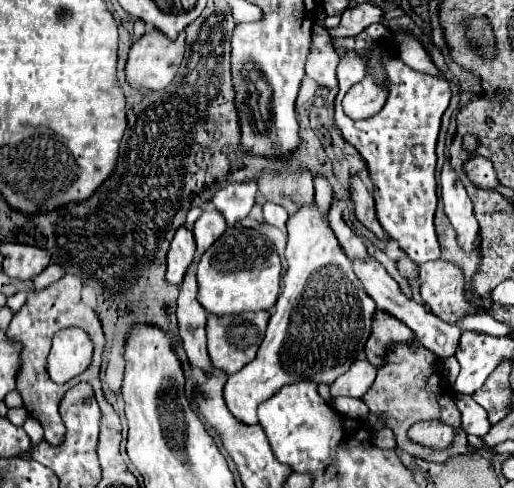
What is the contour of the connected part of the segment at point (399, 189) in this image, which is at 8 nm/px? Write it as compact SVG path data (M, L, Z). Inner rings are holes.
M346 56L338 64L338 84L340 92L334 102L332 122L338 128L340 136L356 148L368 166L368 174L374 184L374 202L376 216L380 226L388 232L390 238L406 252L406 256L424 264L440 258L440 244L434 230L434 212L436 212L436 168L437 156L434 154L440 132L440 118L450 102L450 86L444 78L420 74L408 68L398 56L384 56L384 68L388 72L388 90L390 96L380 110L380 114L368 120L352 120L342 112L340 98L348 92L350 86L358 84L366 76L366 62L358 56Z

